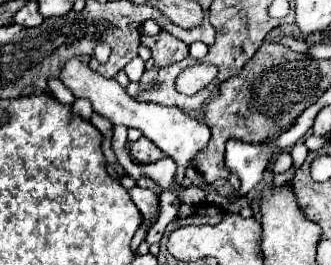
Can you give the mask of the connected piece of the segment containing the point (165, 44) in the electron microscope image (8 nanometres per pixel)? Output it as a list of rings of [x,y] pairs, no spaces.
[[[160,31],[156,39],[142,35],[142,45],[146,45],[152,51],[156,67],[168,67],[188,57],[188,45],[168,35],[168,31]]]

